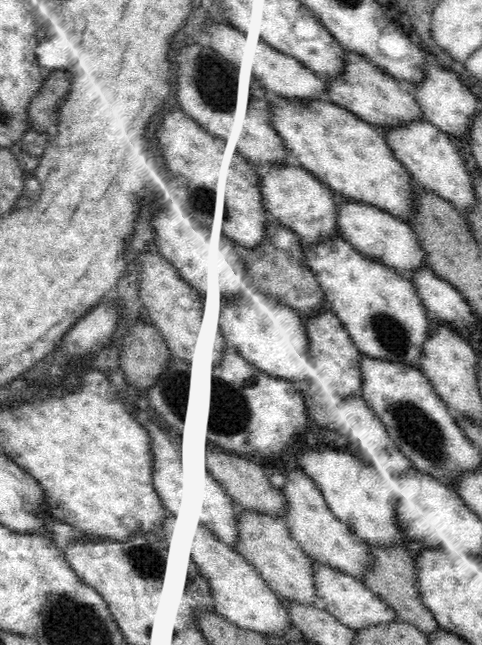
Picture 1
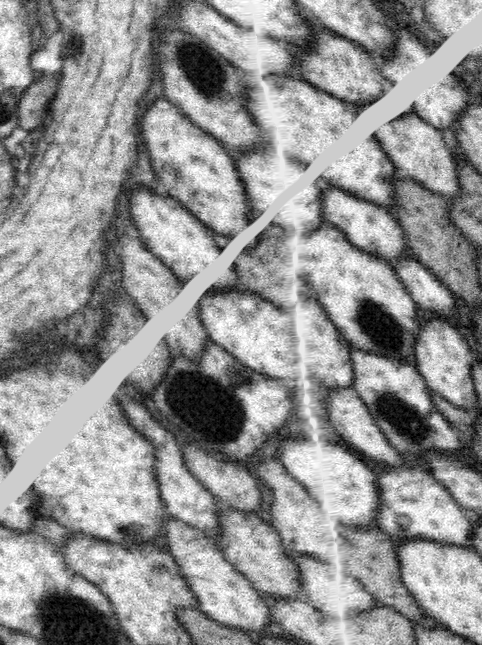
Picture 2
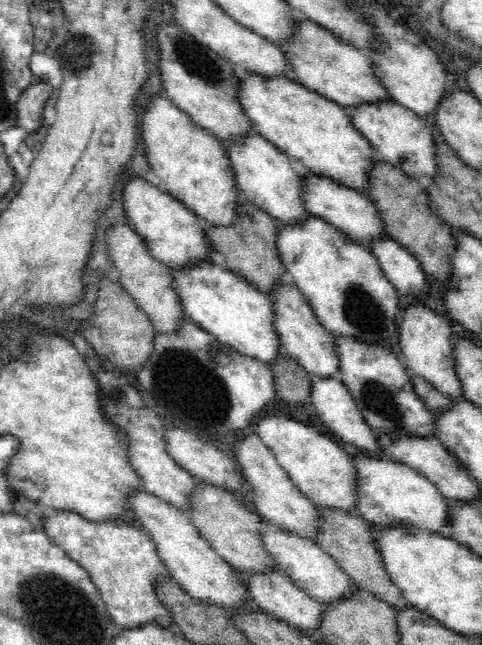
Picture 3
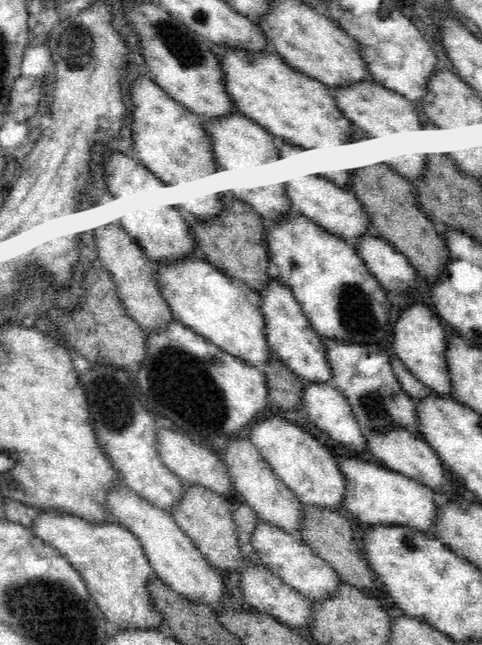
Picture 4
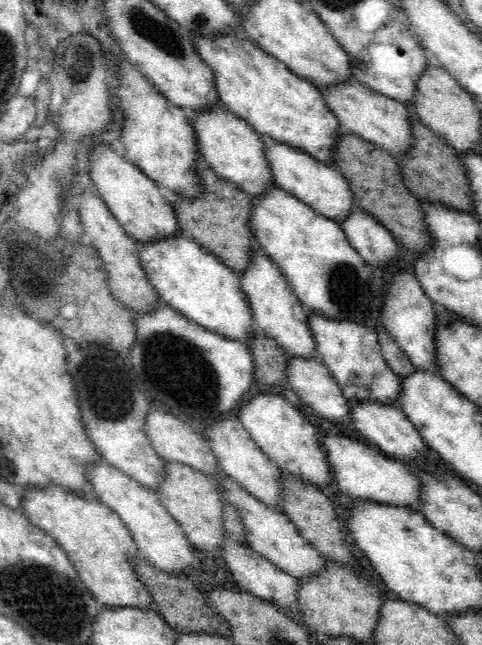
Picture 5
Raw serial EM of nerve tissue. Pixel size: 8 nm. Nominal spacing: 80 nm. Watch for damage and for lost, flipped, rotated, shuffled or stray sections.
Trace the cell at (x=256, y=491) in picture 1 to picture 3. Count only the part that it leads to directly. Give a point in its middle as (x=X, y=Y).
(x=206, y=463)

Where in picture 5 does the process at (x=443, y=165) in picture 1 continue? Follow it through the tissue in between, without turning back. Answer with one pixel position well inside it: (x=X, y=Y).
(x=387, y=123)

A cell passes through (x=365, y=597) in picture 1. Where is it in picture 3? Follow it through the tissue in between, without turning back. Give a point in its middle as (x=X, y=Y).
(x=315, y=572)

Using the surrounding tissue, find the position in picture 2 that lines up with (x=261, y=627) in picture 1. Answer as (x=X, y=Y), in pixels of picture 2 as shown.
(x=260, y=636)

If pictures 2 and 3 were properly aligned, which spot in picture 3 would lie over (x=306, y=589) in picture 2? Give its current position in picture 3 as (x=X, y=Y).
(x=298, y=577)

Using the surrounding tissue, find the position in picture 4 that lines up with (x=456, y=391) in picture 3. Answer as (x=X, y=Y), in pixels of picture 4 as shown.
(x=458, y=400)

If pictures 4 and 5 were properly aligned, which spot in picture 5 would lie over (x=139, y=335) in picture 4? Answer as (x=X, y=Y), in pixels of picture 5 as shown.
(x=137, y=325)

